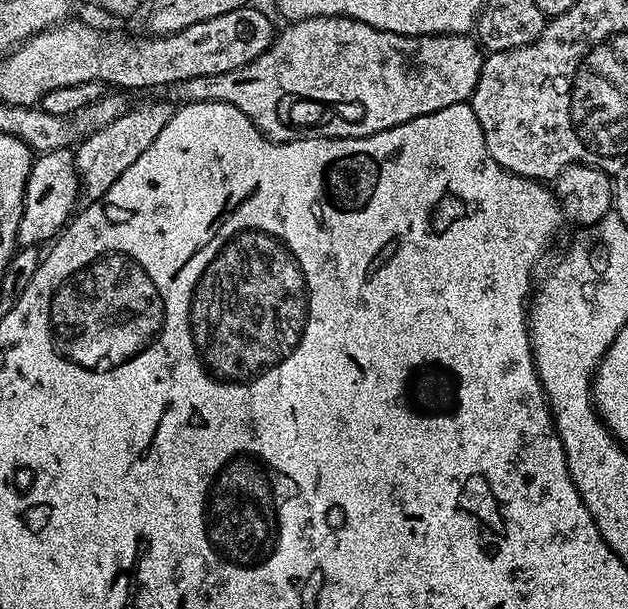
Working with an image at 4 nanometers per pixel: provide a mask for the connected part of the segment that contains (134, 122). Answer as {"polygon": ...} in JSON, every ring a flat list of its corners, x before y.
{"polygon":[[166,100,160,102,139,102,128,105,121,117,113,120,113,124,105,124,97,132,88,134,82,142,74,147,75,171,79,174,81,194,87,202,96,202,113,184,117,184,117,176,125,172,125,168,137,161,141,152,161,136,161,128,169,124,173,113,172,103]]}

